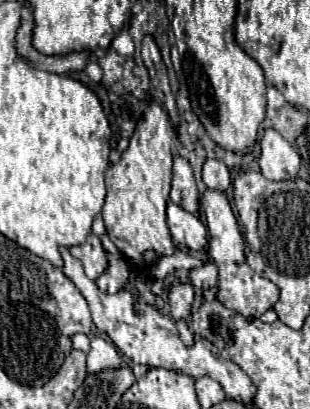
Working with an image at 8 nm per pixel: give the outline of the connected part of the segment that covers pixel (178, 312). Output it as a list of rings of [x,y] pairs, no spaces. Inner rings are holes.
[[[190,283],[172,285],[168,290],[170,315],[174,319],[188,319],[194,297],[194,290]]]

